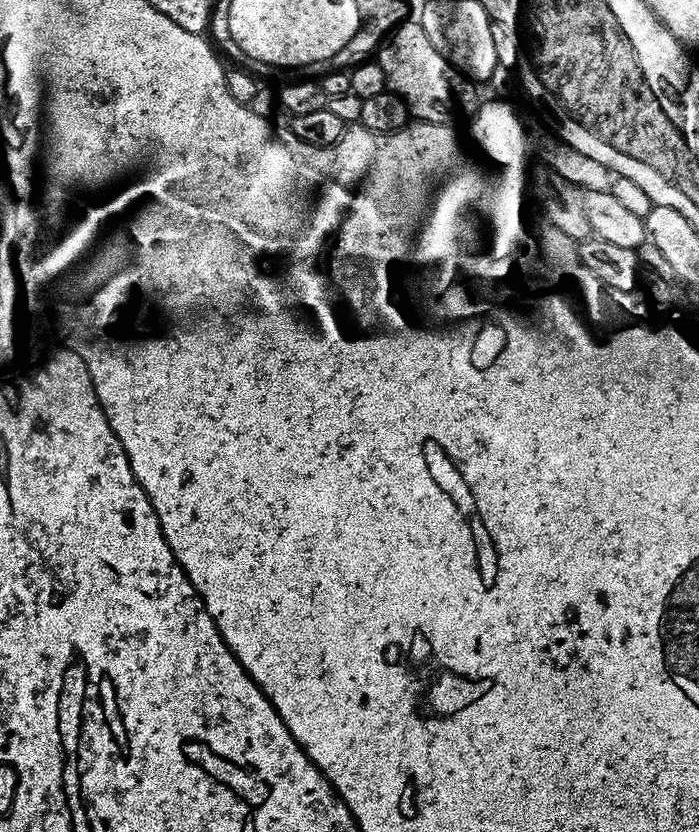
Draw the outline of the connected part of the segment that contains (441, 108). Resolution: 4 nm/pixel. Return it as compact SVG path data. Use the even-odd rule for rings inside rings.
M405 22L395 29L381 43L378 49L378 62L382 66L382 74L386 74L387 91L393 92L408 107L409 117L426 124L452 124L455 116L460 116L468 107L477 103L473 81L465 78L460 69L455 68L448 58L441 54L438 46L430 42L426 30L422 30L419 22Z

